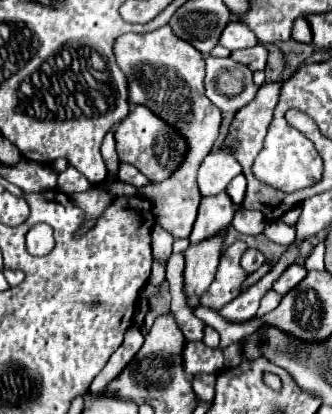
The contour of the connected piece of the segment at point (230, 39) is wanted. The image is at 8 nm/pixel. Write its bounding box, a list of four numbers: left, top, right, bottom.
[219,22,259,50]

